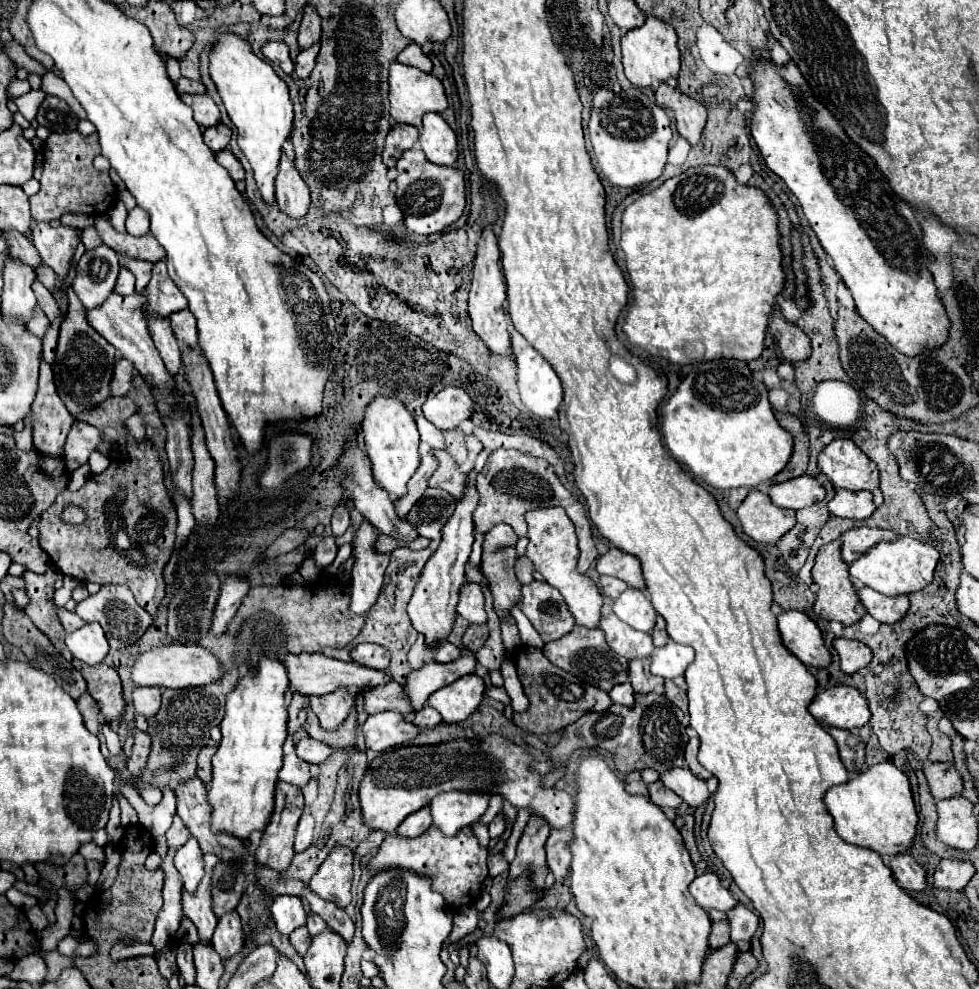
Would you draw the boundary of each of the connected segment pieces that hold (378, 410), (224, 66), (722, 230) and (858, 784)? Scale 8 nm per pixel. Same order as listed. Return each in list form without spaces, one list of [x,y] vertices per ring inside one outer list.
[[[379,396],[375,398],[367,410],[363,420],[363,434],[365,434],[365,450],[371,460],[373,476],[381,488],[385,488],[391,498],[403,498],[407,494],[407,482],[415,474],[415,470],[421,464],[419,458],[419,432],[415,418],[409,414],[409,410],[397,400]]]
[[[233,32],[219,34],[209,52],[209,62],[211,80],[217,86],[217,92],[231,122],[237,126],[237,142],[255,172],[257,188],[265,202],[271,204],[275,202],[273,182],[279,172],[277,166],[281,158],[281,148],[283,142],[289,138],[293,126],[293,104],[289,100],[287,84],[275,74],[271,64],[267,64],[253,52],[251,44],[245,38]]]
[[[697,166],[689,168],[679,176],[673,176],[665,180],[657,190],[639,196],[633,204],[629,204],[623,212],[623,236],[621,236],[621,248],[625,252],[625,262],[627,262],[627,272],[631,274],[633,282],[633,306],[629,308],[627,320],[623,324],[623,332],[627,334],[629,342],[633,346],[645,348],[651,354],[663,356],[675,364],[693,364],[693,362],[705,362],[705,360],[719,360],[719,358],[735,358],[735,360],[755,360],[763,352],[763,342],[765,342],[765,330],[769,324],[769,314],[773,310],[777,294],[785,288],[785,272],[781,266],[783,254],[779,248],[779,216],[767,198],[767,194],[761,188],[749,186],[749,184],[739,184],[733,176],[731,170],[725,166]]]
[[[891,762],[871,766],[847,784],[833,786],[827,792],[825,802],[835,820],[835,830],[845,842],[875,850],[881,856],[903,854],[913,846],[919,818],[909,778]]]

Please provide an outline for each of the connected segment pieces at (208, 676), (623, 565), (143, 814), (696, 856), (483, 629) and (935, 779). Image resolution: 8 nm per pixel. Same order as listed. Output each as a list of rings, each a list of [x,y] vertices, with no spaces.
[[[169,644],[151,648],[145,654],[141,654],[131,670],[133,682],[137,686],[159,686],[159,688],[189,688],[189,686],[205,686],[211,682],[217,682],[223,678],[223,664],[219,658],[201,646],[181,646],[181,644]]]
[[[611,548],[603,556],[599,556],[599,560],[597,560],[597,572],[599,574],[607,574],[607,576],[615,576],[615,578],[621,578],[631,588],[645,590],[641,562],[633,554],[627,554],[623,550]]]
[[[127,784],[121,786],[123,796],[129,800],[129,804],[135,808],[139,822],[147,826],[147,830],[153,834],[155,846],[153,850],[163,859],[167,853],[165,833],[169,830],[173,816],[175,816],[175,794],[171,788],[163,790],[163,800],[157,806],[149,806],[141,794],[135,788],[129,788]]]
[[[677,816],[675,818],[675,826],[677,826],[677,830],[681,832],[681,836],[683,836],[683,840],[685,840],[685,846],[687,846],[687,850],[689,850],[689,854],[691,854],[691,860],[693,860],[693,864],[697,864],[699,860],[701,860],[701,854],[699,854],[699,850],[697,850],[697,844],[695,844],[695,830],[693,830],[693,816]]]
[[[471,624],[463,636],[463,646],[471,652],[477,652],[485,644],[487,636],[489,636],[487,624]]]
[[[927,762],[923,768],[927,780],[929,780],[929,788],[935,800],[943,800],[943,798],[953,798],[959,796],[963,790],[963,778],[957,772],[957,768],[953,764],[947,762]]]

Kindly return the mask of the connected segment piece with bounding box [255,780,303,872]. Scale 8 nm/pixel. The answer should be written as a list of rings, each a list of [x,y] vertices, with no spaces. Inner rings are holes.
[[[279,780],[275,788],[273,816],[255,852],[255,860],[259,864],[269,866],[277,872],[283,872],[289,866],[295,854],[293,838],[295,838],[295,828],[301,814],[303,814],[301,790],[297,786],[289,786]]]

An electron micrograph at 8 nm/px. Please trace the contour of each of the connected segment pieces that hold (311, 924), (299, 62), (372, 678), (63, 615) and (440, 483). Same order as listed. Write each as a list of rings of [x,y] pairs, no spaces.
[[[309,912],[309,918],[307,918],[307,930],[309,930],[311,938],[313,938],[313,936],[321,934],[321,930],[325,930],[325,922],[323,922],[319,916],[315,916],[313,912]]]
[[[319,42],[313,44],[309,50],[301,50],[301,52],[299,52],[299,56],[297,56],[297,60],[295,60],[295,74],[297,74],[299,78],[303,78],[303,80],[309,78],[313,66],[315,66],[317,54],[319,54]]]
[[[279,654],[277,658],[281,658],[281,662],[287,668],[287,676],[289,676],[289,690],[291,692],[299,692],[303,696],[323,696],[329,692],[335,692],[337,688],[345,686],[345,688],[359,688],[359,690],[367,690],[367,688],[375,688],[385,684],[385,672],[383,670],[373,670],[373,668],[365,668],[359,664],[349,664],[343,660],[335,660],[323,654]]]
[[[59,608],[57,614],[59,614],[59,620],[61,620],[61,624],[65,626],[67,632],[73,632],[73,630],[77,630],[77,628],[81,628],[85,624],[83,618],[79,618],[75,612],[69,612],[65,608]]]
[[[431,450],[431,452],[435,452],[435,458],[439,460],[439,468],[435,470],[433,478],[429,480],[429,486],[443,488],[453,498],[461,498],[461,494],[465,494],[465,486],[469,482],[467,474],[461,472],[459,464],[447,452],[443,452],[443,450]]]

